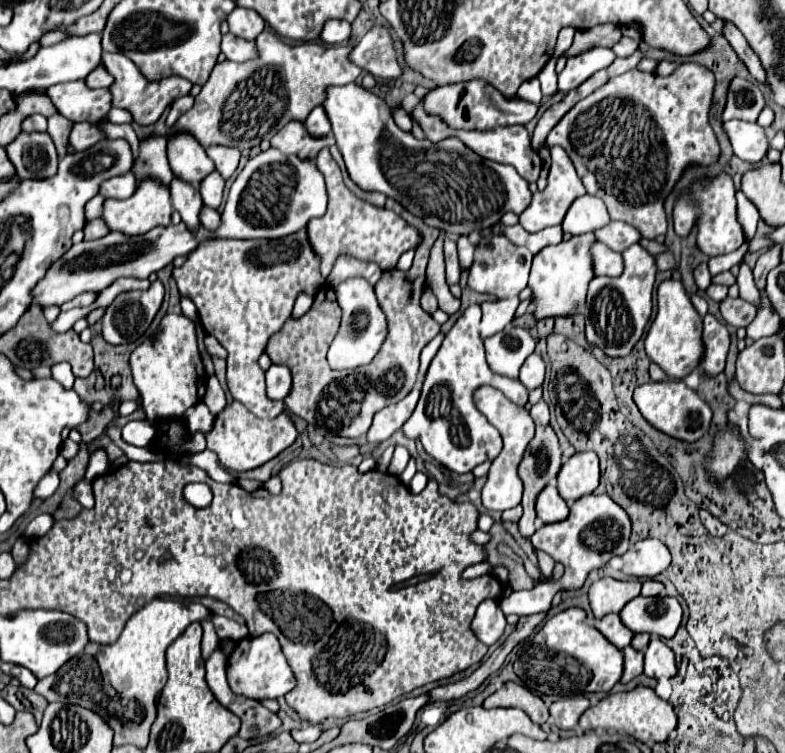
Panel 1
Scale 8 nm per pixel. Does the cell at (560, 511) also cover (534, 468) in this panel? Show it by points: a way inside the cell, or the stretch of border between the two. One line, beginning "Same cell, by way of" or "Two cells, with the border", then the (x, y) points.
Two cells, with the border (538, 523), (537, 513), (535, 510), (535, 502), (537, 496), (544, 490), (544, 487), (546, 487), (546, 485), (548, 485), (549, 482), (556, 481)

